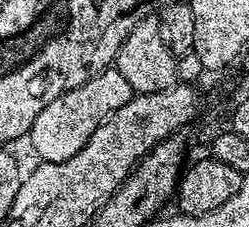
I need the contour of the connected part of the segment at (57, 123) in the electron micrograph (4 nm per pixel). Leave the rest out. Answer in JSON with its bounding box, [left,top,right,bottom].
[27,68,133,162]

